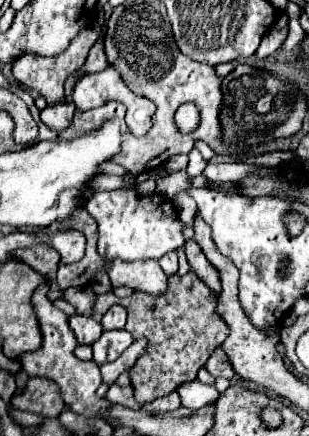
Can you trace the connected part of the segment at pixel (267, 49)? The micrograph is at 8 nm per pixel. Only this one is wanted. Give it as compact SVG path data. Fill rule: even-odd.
M272 27L272 29L264 35L264 39L262 39L262 43L260 43L258 51L256 51L256 57L264 59L264 57L276 53L276 49L284 43L286 35L288 35L288 29L274 29L274 27Z

